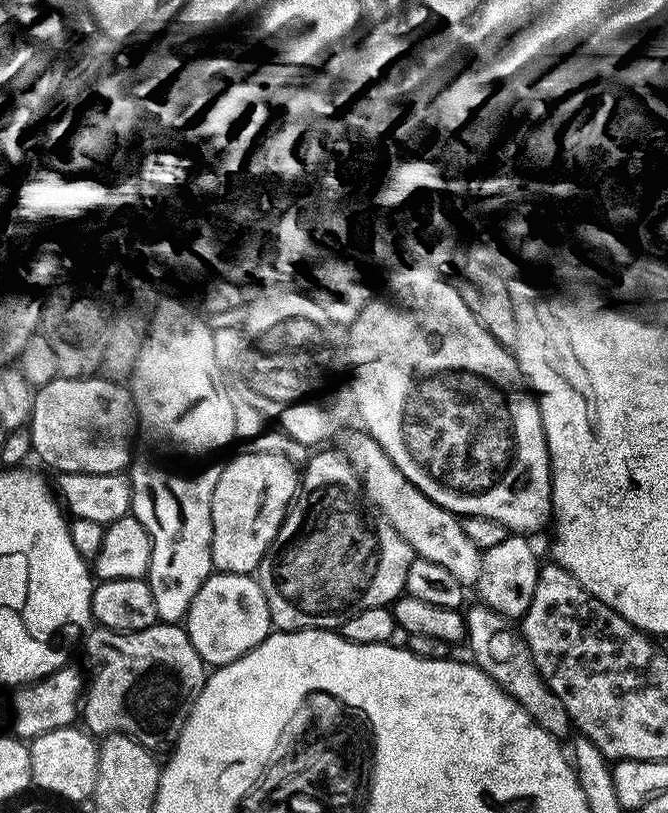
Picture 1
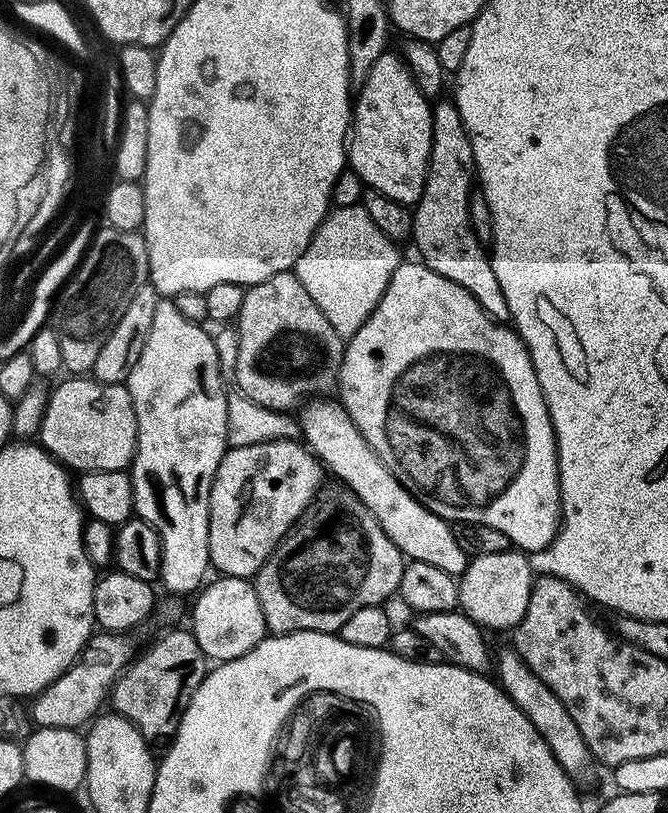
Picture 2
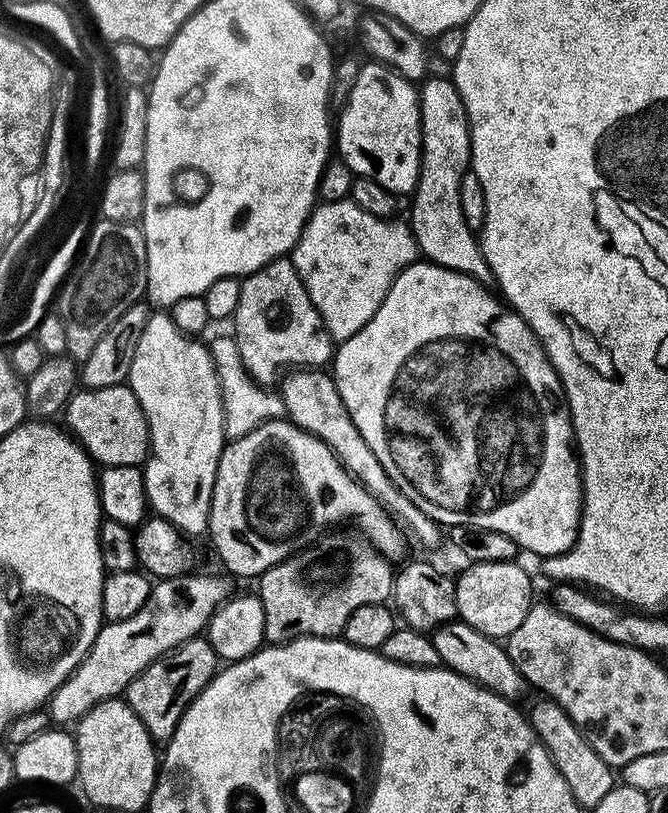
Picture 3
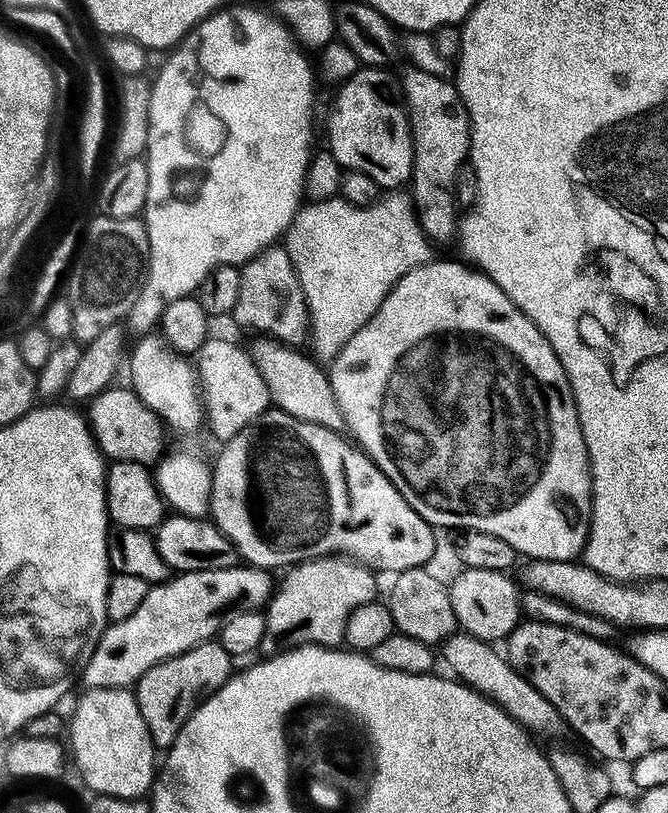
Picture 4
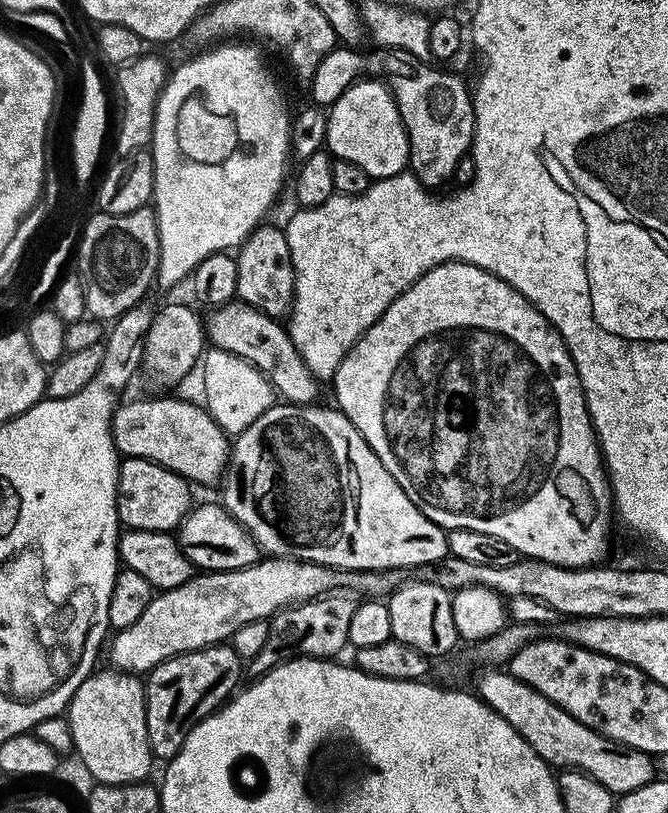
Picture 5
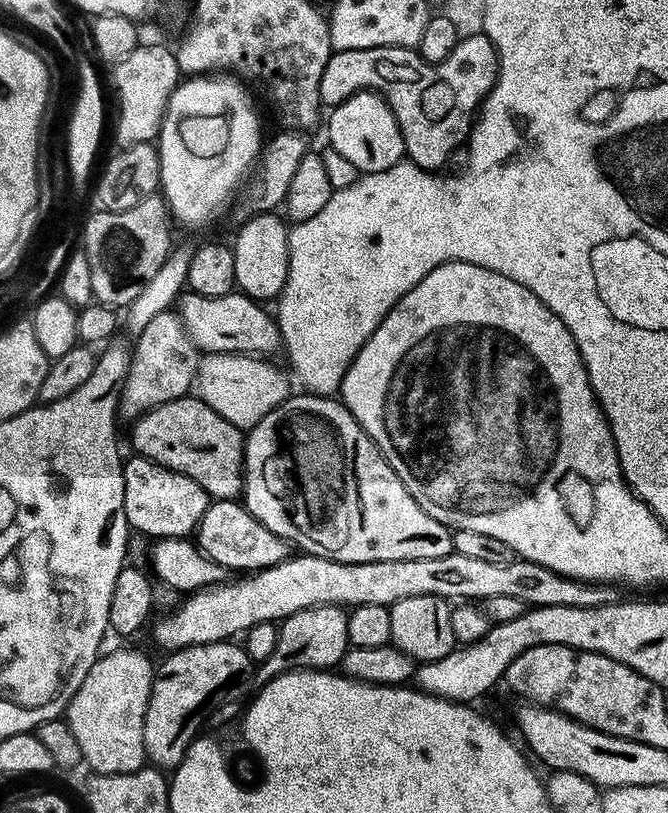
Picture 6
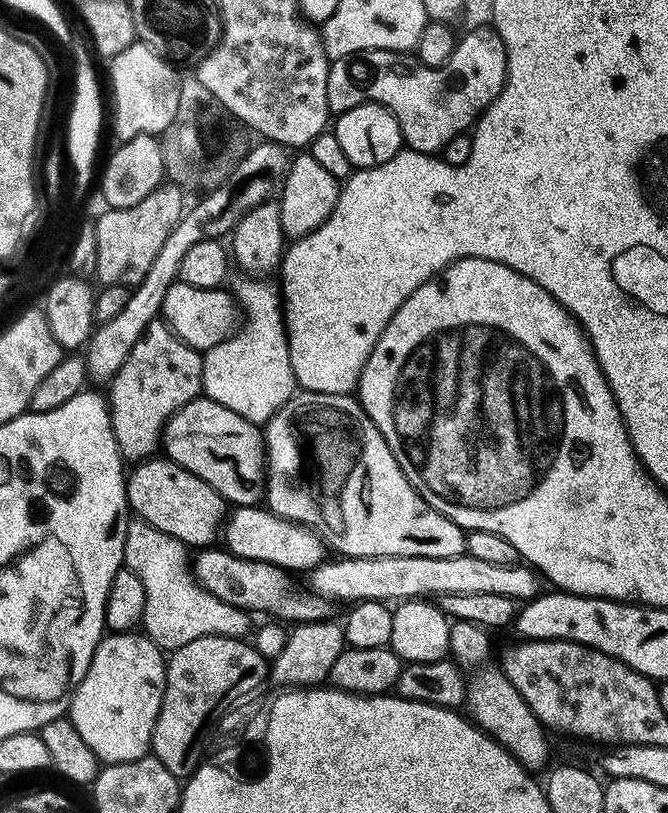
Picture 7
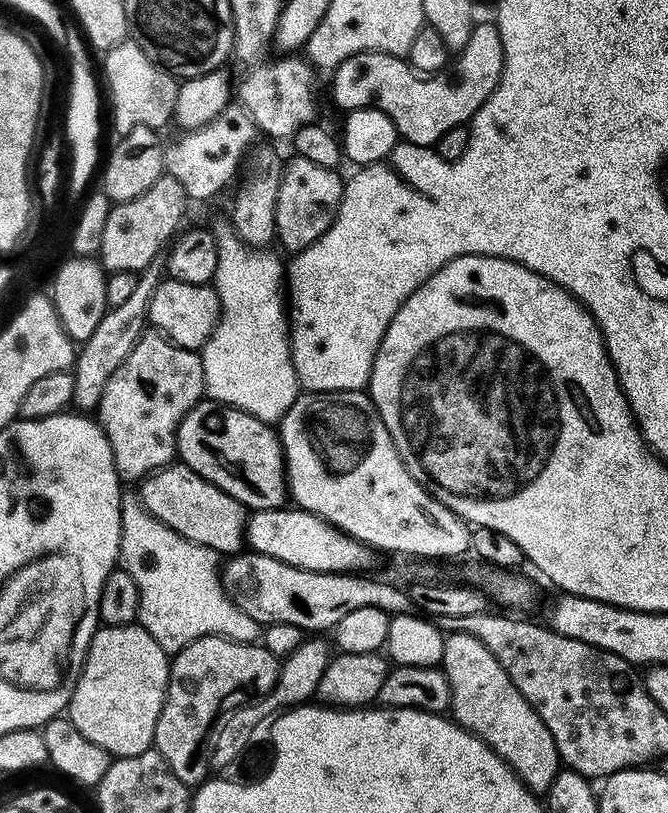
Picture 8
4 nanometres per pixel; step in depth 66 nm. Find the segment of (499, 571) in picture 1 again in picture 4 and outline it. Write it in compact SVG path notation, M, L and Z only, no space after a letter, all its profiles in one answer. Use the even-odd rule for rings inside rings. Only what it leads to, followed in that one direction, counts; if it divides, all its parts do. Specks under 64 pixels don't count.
M460 570L448 584L450 606L454 606L457 625L467 635L477 636L480 640L489 642L507 641L509 634L521 623L520 611L521 589L515 579L511 580L508 572L498 570Z

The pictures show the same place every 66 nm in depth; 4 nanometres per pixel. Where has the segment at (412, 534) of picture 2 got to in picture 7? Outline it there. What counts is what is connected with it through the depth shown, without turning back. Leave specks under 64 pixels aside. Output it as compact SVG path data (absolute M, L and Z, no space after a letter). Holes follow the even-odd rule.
M172 283L162 299L159 315L179 340L190 345L195 352L205 354L212 347L237 335L242 320L235 295L226 289L227 287L221 286L202 290L199 286Z

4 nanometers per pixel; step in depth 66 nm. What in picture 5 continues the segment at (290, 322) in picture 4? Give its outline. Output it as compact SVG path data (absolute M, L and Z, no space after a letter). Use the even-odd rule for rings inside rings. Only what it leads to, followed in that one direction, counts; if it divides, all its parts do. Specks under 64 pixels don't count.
M283 227L255 228L235 253L238 266L237 297L243 303L257 308L267 316L284 318L291 313L292 299L296 296L294 262L290 258L290 246L286 242Z

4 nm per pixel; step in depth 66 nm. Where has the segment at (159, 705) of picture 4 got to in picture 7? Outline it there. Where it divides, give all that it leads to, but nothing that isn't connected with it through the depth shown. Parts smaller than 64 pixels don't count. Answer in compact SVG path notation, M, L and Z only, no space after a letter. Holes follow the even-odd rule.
M204 636L173 651L166 660L162 706L154 722L151 755L156 756L158 762L162 762L162 766L166 766L166 770L170 770L170 774L174 774L177 778L191 776L202 763L200 747L204 744L204 735L207 734L208 727L212 728L217 723L222 705L236 699L241 692L248 692L249 688L254 686L260 688L268 679L269 667L269 661L265 660L262 654L258 654L255 643L244 638Z

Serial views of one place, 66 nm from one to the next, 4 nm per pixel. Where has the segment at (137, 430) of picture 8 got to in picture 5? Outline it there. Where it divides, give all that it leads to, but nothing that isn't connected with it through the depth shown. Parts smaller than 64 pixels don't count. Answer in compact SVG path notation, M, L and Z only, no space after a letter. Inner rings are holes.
M191 303L168 304L165 308L156 308L150 330L144 339L143 371L152 375L156 384L176 384L184 380L192 371L197 371L206 352L206 324L195 312Z

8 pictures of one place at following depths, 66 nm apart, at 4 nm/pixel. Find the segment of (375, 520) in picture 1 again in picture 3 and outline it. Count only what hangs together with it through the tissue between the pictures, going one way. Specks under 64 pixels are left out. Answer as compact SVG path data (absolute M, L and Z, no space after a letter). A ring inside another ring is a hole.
M332 530L321 535L315 542L287 556L258 578L258 595L262 610L266 610L264 638L269 645L288 644L291 640L300 640L304 636L339 637L346 626L346 618L350 618L350 614L354 614L358 606L382 604L391 597L393 565L363 535L355 531L340 531L344 530Z

